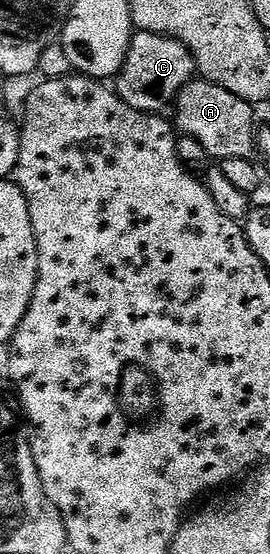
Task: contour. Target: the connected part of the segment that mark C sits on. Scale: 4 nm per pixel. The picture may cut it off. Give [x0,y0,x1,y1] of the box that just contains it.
[115,32,195,114]

